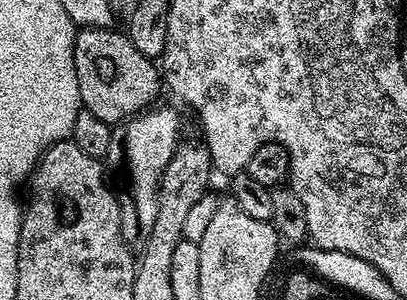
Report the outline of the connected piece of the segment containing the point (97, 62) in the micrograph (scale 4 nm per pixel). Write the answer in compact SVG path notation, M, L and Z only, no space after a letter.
M80 29L75 36L73 60L77 68L82 109L101 121L118 124L143 113L156 101L161 90L161 70L133 46L126 33L118 29Z

